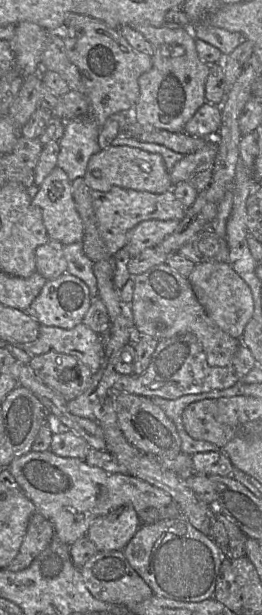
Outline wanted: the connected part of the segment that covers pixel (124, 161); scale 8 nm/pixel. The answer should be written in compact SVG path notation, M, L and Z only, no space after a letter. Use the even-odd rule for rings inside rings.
M109 145L91 155L83 178L91 190L97 191L108 191L117 186L160 194L168 190L172 191L173 187L161 155L127 145Z

